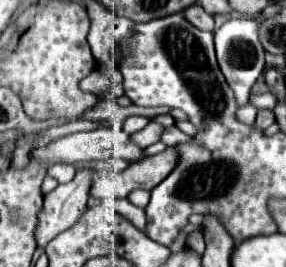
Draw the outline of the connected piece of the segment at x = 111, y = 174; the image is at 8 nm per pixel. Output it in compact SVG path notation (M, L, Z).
M167 147L163 153L145 157L131 163L125 171L101 171L97 181L93 181L91 195L95 199L115 199L127 197L135 189L157 187L173 169L177 167L177 147Z

